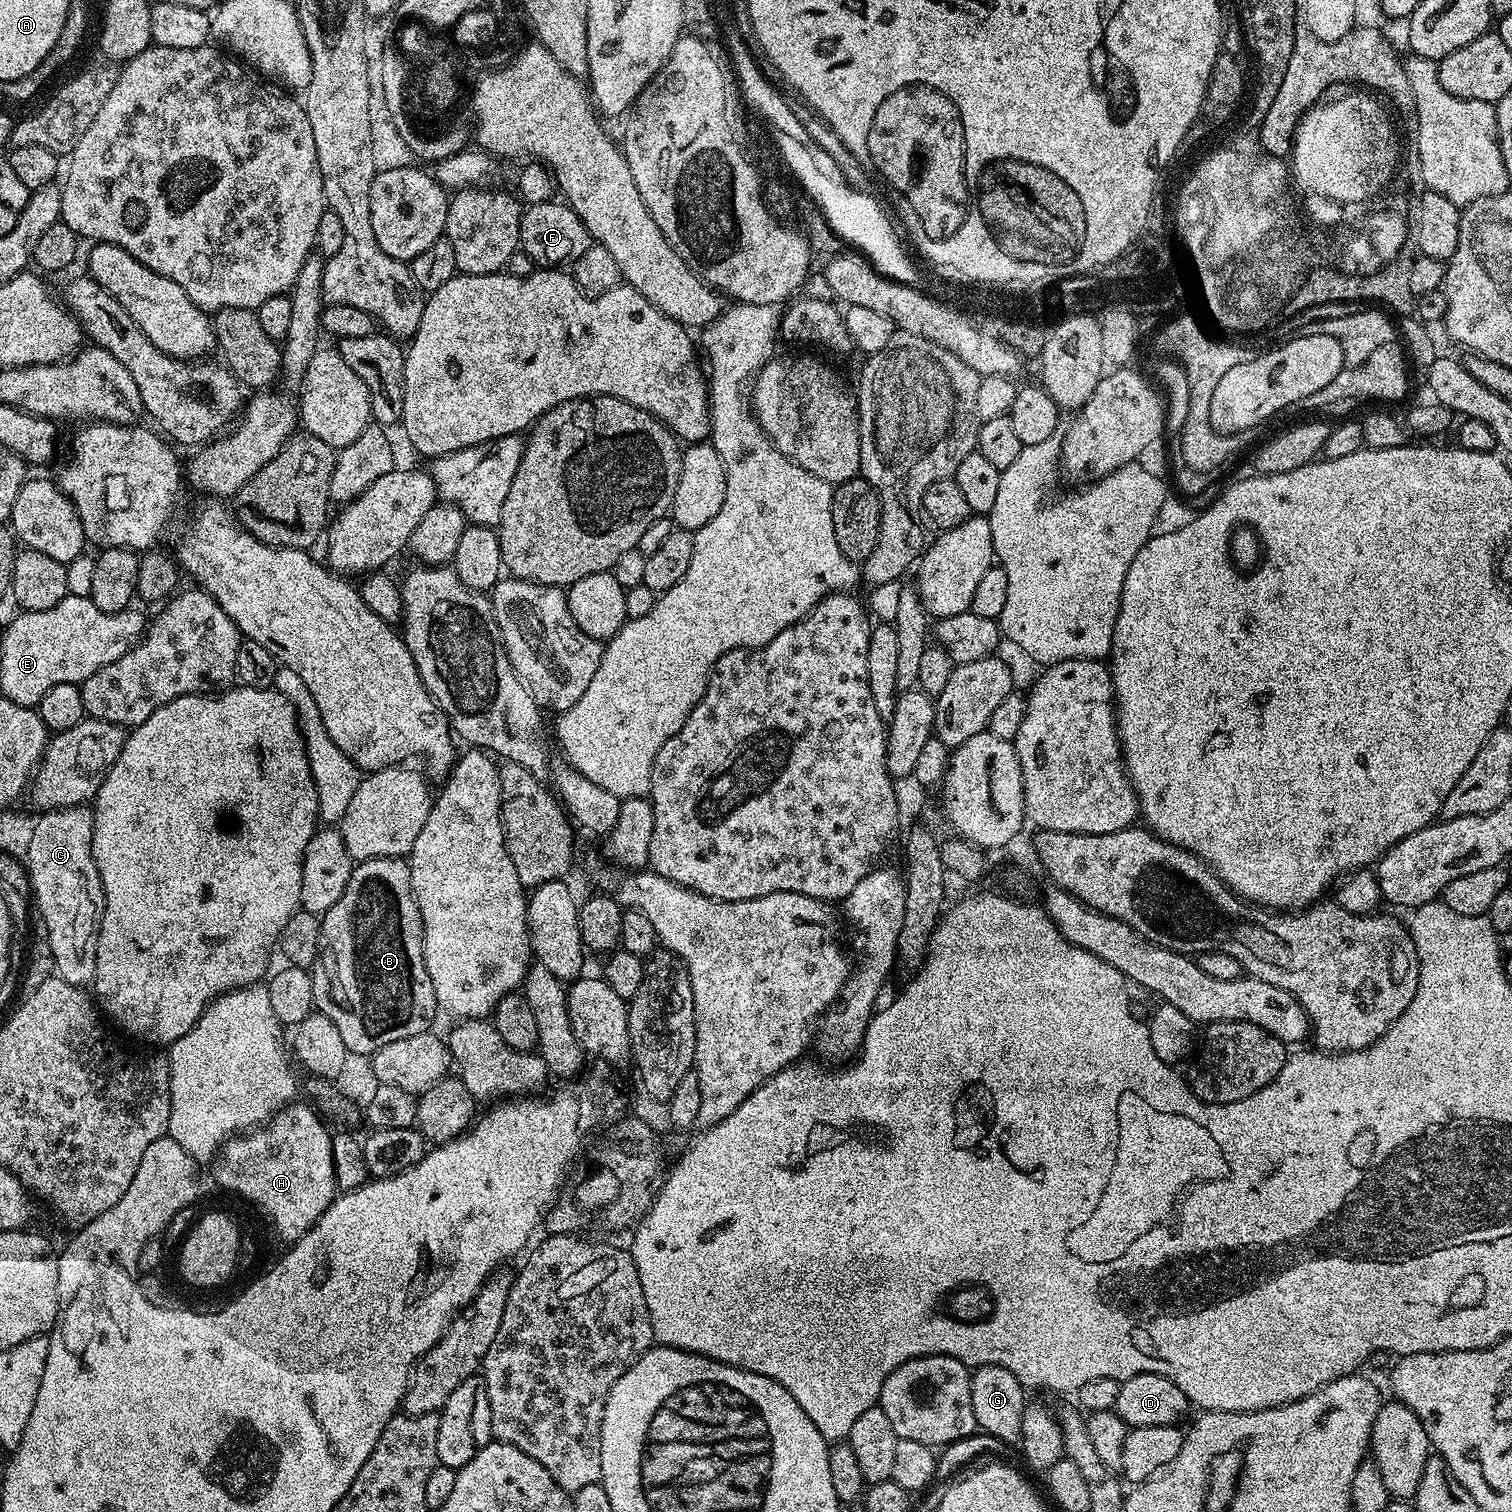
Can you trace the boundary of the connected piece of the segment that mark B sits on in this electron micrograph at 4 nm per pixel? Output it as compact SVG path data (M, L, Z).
M383 856L361 860L353 867L342 898L320 916L318 954L310 971L315 1011L334 1022L353 1057L371 1057L390 1042L422 1034L433 1027L438 1005L430 974L426 974L424 923L412 893L407 859Z

